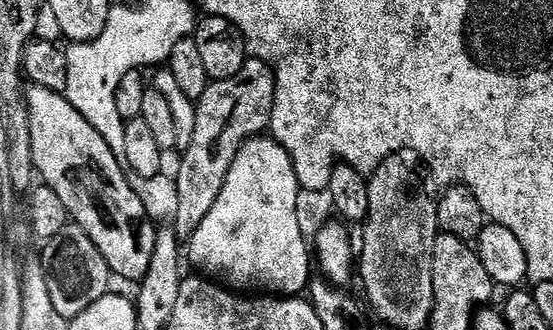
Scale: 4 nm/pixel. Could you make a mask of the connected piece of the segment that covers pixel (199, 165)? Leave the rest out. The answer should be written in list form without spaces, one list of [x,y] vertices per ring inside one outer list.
[[[257,59],[246,60],[232,79],[210,81],[200,95],[194,107],[196,129],[192,131],[192,143],[181,150],[182,162],[174,177],[176,211],[172,228],[179,238],[189,239],[204,223],[204,215],[212,211],[216,195],[220,195],[220,187],[224,187],[224,179],[244,142],[269,130],[273,102],[274,70]]]

